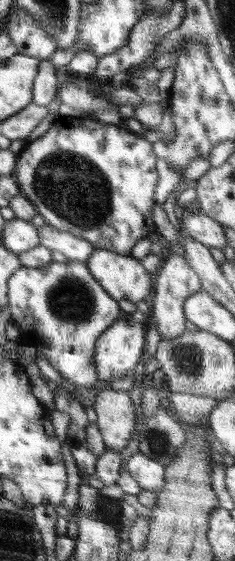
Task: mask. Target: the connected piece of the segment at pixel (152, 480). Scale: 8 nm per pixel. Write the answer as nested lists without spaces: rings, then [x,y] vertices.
[[[142,452],[133,454],[124,467],[131,473],[142,490],[157,492],[164,488],[165,467],[146,457]]]

